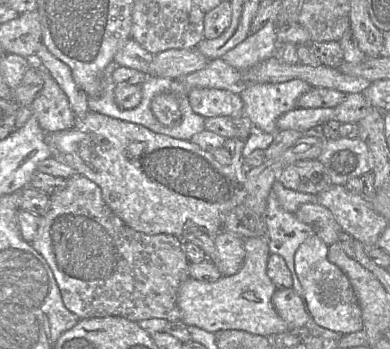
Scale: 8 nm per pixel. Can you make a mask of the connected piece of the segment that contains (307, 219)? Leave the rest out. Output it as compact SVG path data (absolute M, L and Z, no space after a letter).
M317 203L302 204L294 215L300 222L310 226L327 246L337 242L342 233L333 214L326 207Z

